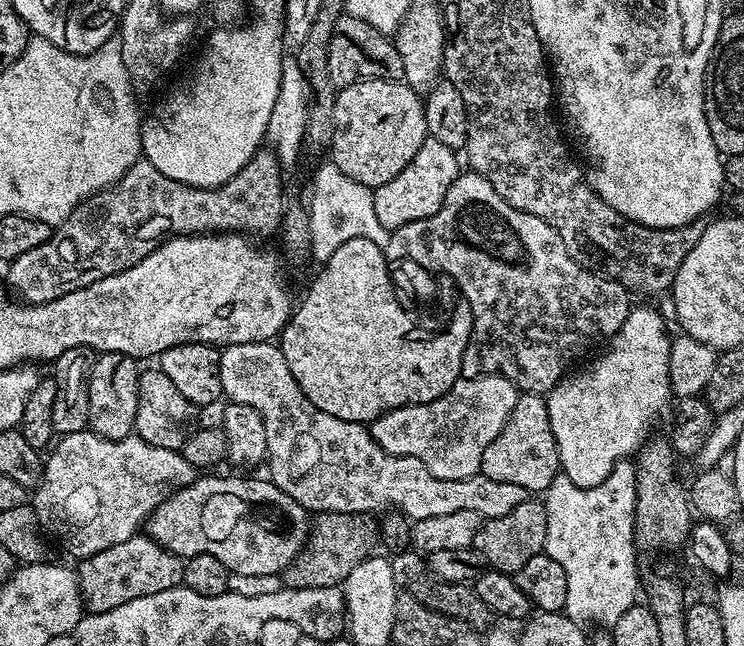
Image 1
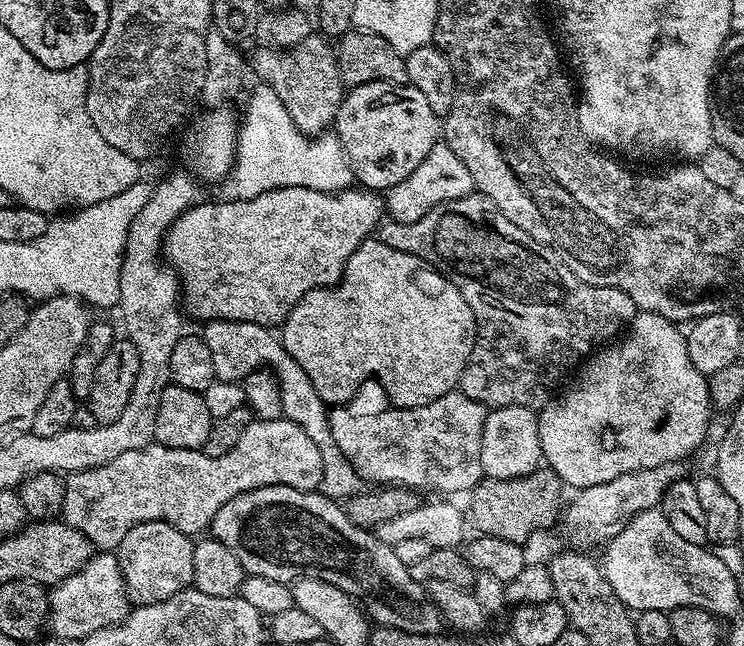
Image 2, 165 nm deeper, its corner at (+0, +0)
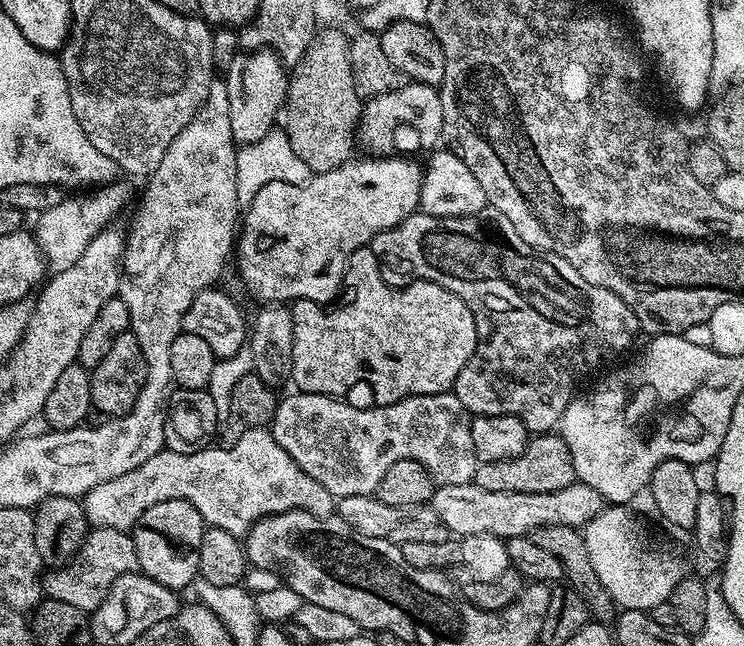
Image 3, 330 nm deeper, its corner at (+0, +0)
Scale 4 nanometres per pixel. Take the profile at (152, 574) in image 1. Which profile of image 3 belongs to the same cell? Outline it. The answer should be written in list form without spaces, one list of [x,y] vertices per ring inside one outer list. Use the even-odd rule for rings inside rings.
[[[171,500],[158,502],[158,506],[150,506],[142,518],[138,518],[130,535],[138,550],[139,571],[154,582],[173,590],[181,590],[193,583],[200,575],[198,550],[202,546],[202,534],[205,530],[202,514],[190,502]]]

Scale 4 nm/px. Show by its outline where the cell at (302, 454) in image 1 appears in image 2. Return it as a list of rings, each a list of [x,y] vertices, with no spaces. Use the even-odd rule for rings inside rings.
[[[210,320],[203,325],[203,328],[202,339],[210,350],[210,359],[214,361],[216,380],[240,382],[244,377],[252,372],[261,371],[265,366],[275,372],[276,380],[280,384],[283,419],[302,426],[302,430],[306,430],[306,434],[310,434],[310,438],[314,438],[314,442],[320,448],[324,463],[324,477],[320,480],[319,491],[337,502],[357,495],[362,488],[362,478],[334,442],[328,425],[329,409],[324,400],[318,398],[318,390],[314,390],[310,378],[306,378],[306,370],[302,370],[302,366],[298,366],[298,362],[294,362],[294,358],[288,356],[281,337],[277,333],[275,336],[272,328],[264,328],[254,322]]]

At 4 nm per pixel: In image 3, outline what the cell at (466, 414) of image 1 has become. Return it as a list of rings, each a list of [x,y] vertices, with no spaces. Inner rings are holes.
[[[296,390],[293,393],[285,400],[283,397],[276,405],[276,416],[270,425],[272,437],[312,478],[322,482],[332,496],[373,495],[386,470],[399,460],[422,462],[437,485],[473,483],[478,463],[472,433],[473,417],[464,409],[462,402],[458,402],[455,391],[407,396],[393,404],[372,408],[359,408],[356,404],[347,404],[347,399],[313,392]]]

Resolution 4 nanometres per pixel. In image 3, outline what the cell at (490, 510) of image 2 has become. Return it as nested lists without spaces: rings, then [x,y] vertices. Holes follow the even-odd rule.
[[[536,434],[529,439],[526,450],[522,450],[518,458],[477,463],[474,483],[482,486],[482,490],[546,494],[577,483],[577,478],[574,462],[570,458],[570,450],[564,439],[559,434]]]

